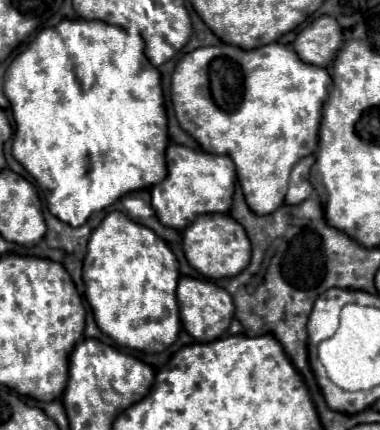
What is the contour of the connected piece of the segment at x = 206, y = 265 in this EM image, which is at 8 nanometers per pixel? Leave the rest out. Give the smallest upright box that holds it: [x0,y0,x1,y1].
[182,213,252,279]

